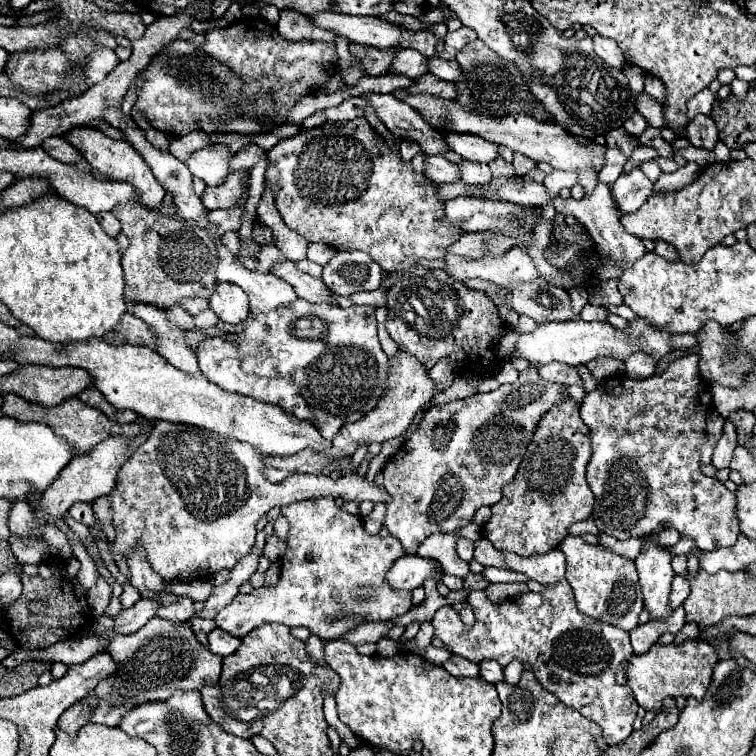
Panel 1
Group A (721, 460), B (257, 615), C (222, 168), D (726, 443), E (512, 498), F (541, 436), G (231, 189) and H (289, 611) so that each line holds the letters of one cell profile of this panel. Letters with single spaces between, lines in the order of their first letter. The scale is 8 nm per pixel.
A D
B H
C
E F
G

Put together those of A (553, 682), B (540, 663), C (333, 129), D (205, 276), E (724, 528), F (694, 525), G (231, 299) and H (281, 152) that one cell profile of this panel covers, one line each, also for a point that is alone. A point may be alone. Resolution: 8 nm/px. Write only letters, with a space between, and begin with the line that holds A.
A B
C H
D
E F
G

